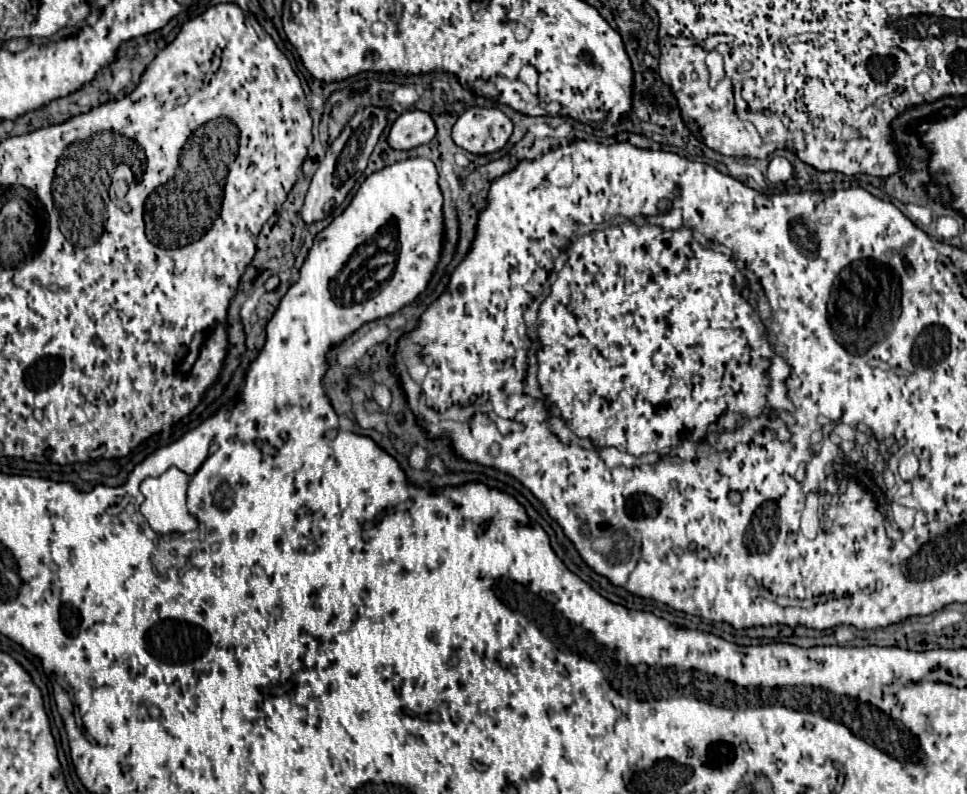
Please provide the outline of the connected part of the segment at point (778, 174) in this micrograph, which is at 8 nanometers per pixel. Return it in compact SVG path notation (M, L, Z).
M774 156L772 160L770 160L770 166L768 166L768 180L770 182L786 182L786 180L790 180L794 176L794 166L786 160L786 158L782 158L782 156Z

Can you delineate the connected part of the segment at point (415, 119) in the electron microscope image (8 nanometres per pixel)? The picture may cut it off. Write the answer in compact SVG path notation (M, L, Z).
M408 110L398 116L388 134L388 144L394 150L412 150L428 144L436 134L432 118L422 110Z

